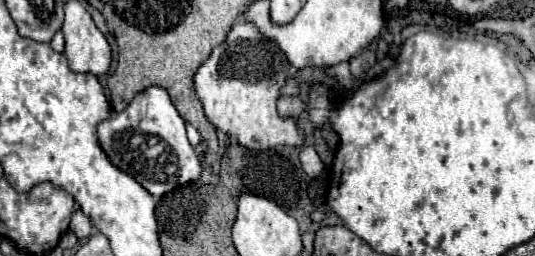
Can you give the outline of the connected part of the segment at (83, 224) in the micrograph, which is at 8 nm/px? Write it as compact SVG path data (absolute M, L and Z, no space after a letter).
M78 210L78 212L74 212L74 216L72 216L70 230L72 230L80 240L84 240L84 238L88 238L90 232L92 232L92 222L90 222L88 216L84 216L84 214Z

